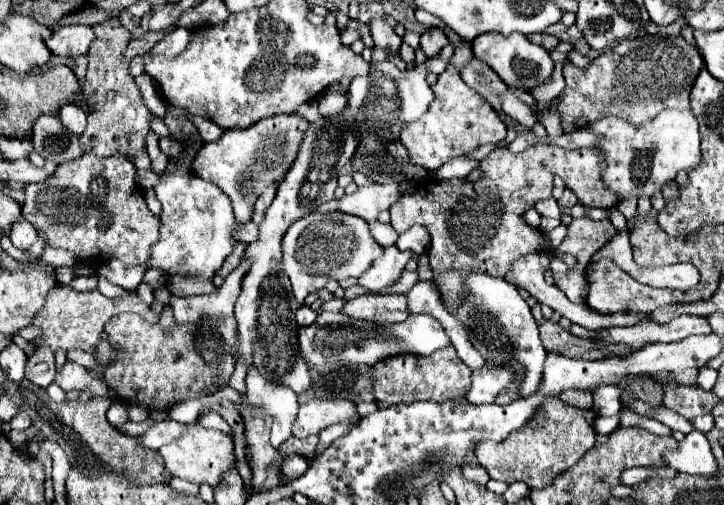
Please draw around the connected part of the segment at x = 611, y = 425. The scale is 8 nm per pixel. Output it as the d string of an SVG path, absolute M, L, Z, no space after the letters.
M613 415L613 417L597 417L593 421L593 427L595 427L597 433L609 435L609 433L613 433L619 427L619 415Z

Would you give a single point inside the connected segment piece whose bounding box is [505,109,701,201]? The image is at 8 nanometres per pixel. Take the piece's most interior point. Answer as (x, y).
(640, 160)

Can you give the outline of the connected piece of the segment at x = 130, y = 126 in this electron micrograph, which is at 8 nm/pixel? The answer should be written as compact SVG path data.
M117 17L93 25L93 31L95 41L87 53L89 67L83 83L83 101L79 103L89 123L79 141L85 153L93 153L97 157L123 155L133 161L137 151L145 151L145 137L151 131L149 121L155 115L147 109L141 91L129 73L129 61L123 59L123 51L131 41L131 33L119 23Z

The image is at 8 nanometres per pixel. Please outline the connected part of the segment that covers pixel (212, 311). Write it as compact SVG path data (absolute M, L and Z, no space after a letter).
M243 259L241 265L225 277L225 283L211 295L197 295L197 297L175 297L170 303L177 323L197 323L205 317L231 317L233 305L239 295L241 279L247 273L247 261Z

